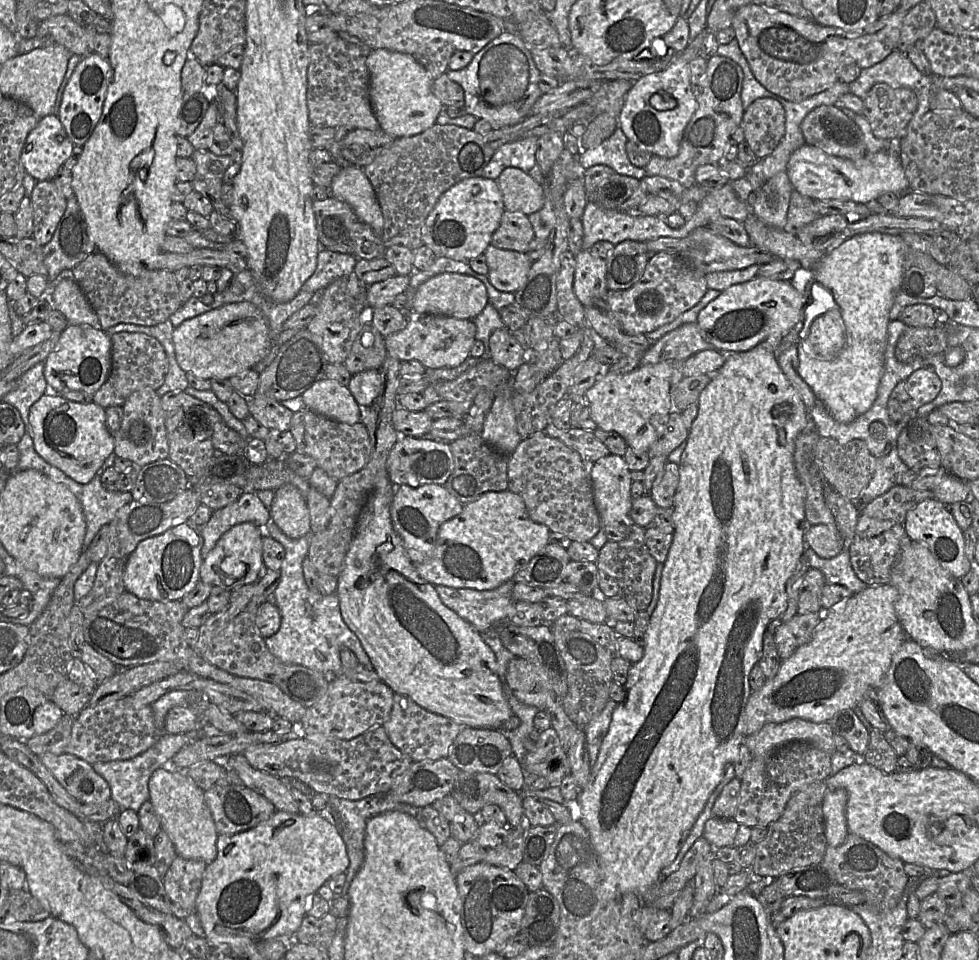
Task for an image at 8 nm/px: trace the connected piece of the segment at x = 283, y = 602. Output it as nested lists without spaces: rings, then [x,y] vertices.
[[[272,521],[264,526],[265,535],[278,541],[285,548],[285,559],[280,569],[279,585],[272,594],[272,601],[281,613],[281,626],[277,633],[265,638],[269,651],[286,664],[297,664],[319,671],[328,677],[338,675],[342,670],[340,649],[348,648],[358,662],[368,669],[374,669],[371,660],[358,637],[348,628],[341,616],[337,592],[323,595],[311,591],[303,574],[303,561],[308,556],[312,532],[297,539],[286,536]]]

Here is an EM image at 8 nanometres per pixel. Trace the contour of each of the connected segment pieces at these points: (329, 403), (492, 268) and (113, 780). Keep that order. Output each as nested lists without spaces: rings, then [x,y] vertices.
[[[319,380],[301,396],[308,409],[322,416],[349,425],[361,420],[361,407],[348,387],[334,380]]]
[[[489,244],[484,254],[488,279],[496,289],[516,293],[525,284],[533,263],[526,253],[500,249]]]
[[[206,724],[203,728],[197,728],[193,731],[183,734],[169,734],[162,732],[157,742],[142,754],[129,759],[117,760],[111,762],[96,762],[91,766],[99,775],[101,775],[109,784],[111,789],[111,799],[113,799],[121,810],[131,809],[138,812],[142,804],[150,800],[148,788],[149,779],[152,773],[163,768],[167,760],[171,759],[183,746],[195,742],[207,735],[225,734],[216,730],[213,726]]]

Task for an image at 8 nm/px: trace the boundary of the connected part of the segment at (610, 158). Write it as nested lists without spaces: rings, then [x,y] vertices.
[[[618,126],[608,139],[595,148],[581,150],[576,159],[584,169],[603,164],[616,173],[641,180],[646,176],[645,168],[636,167],[629,161],[625,149],[627,141],[626,135]]]

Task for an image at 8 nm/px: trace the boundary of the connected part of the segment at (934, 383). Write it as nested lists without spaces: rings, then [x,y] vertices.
[[[921,366],[915,370],[905,380],[905,385],[907,393],[918,406],[932,402],[942,388],[940,378],[928,366]]]

